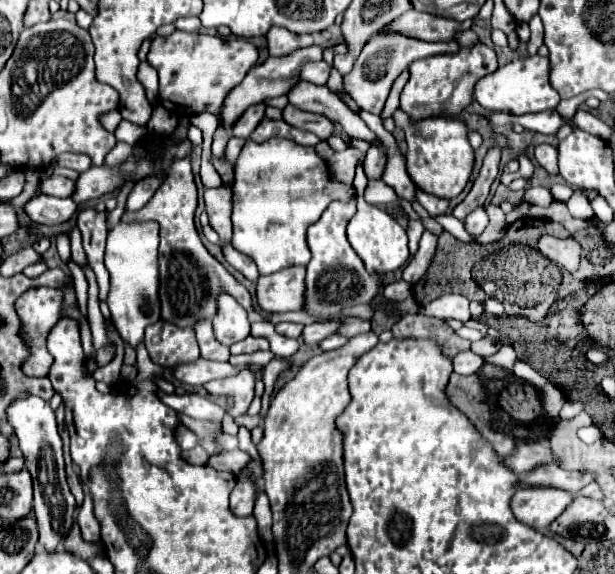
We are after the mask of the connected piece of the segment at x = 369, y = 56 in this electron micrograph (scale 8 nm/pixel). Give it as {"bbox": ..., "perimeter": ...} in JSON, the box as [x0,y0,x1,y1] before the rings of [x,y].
{"bbox":[343,31,457,115],"perimeter":[[[381,31],[381,33],[373,35],[369,39],[369,43],[365,45],[365,49],[361,51],[361,57],[357,59],[357,65],[353,67],[353,73],[349,73],[349,77],[343,77],[345,91],[351,95],[353,101],[357,101],[357,105],[361,109],[379,115],[383,111],[383,105],[387,101],[389,89],[391,89],[395,77],[403,69],[407,69],[409,63],[413,63],[415,59],[437,55],[437,45],[457,45],[457,41],[449,41],[449,43],[427,43],[427,41],[421,41],[421,39],[405,37],[401,33]]]}

